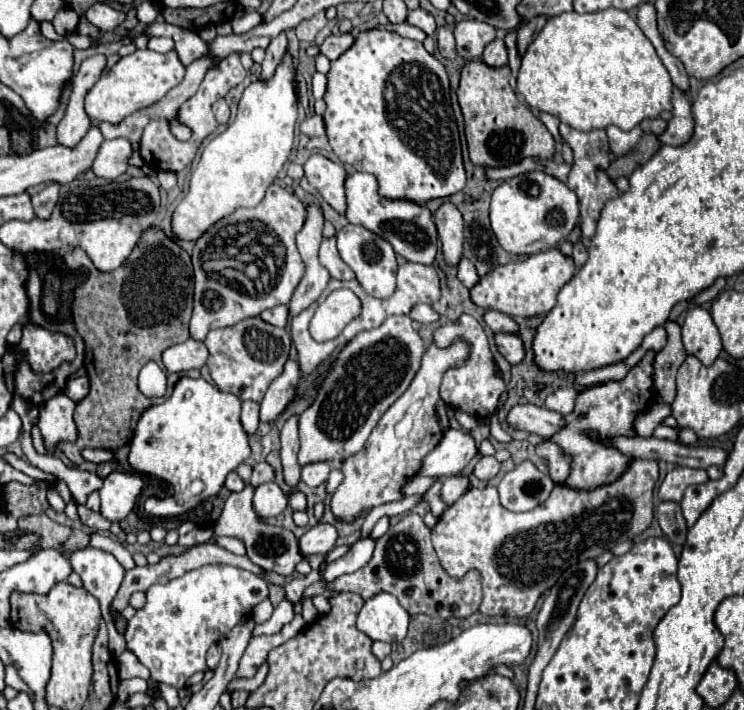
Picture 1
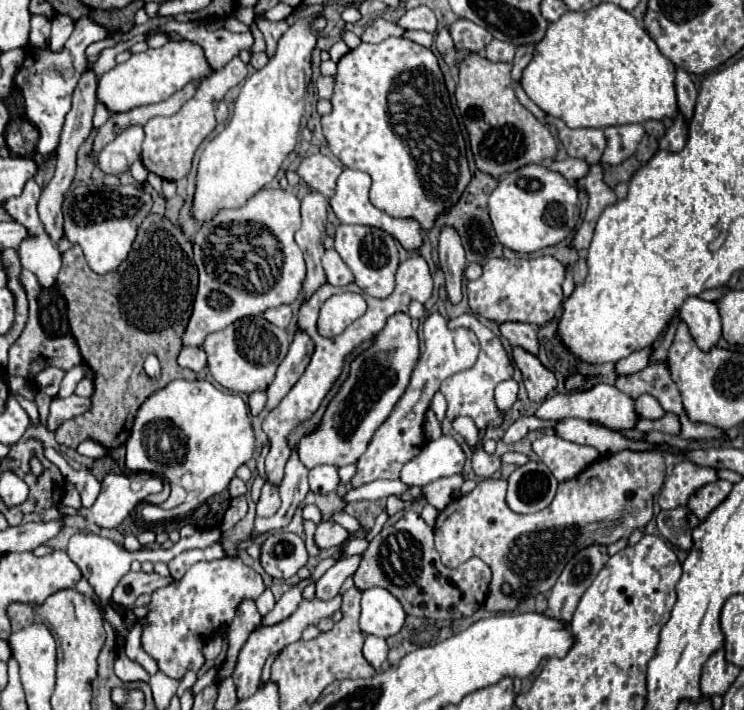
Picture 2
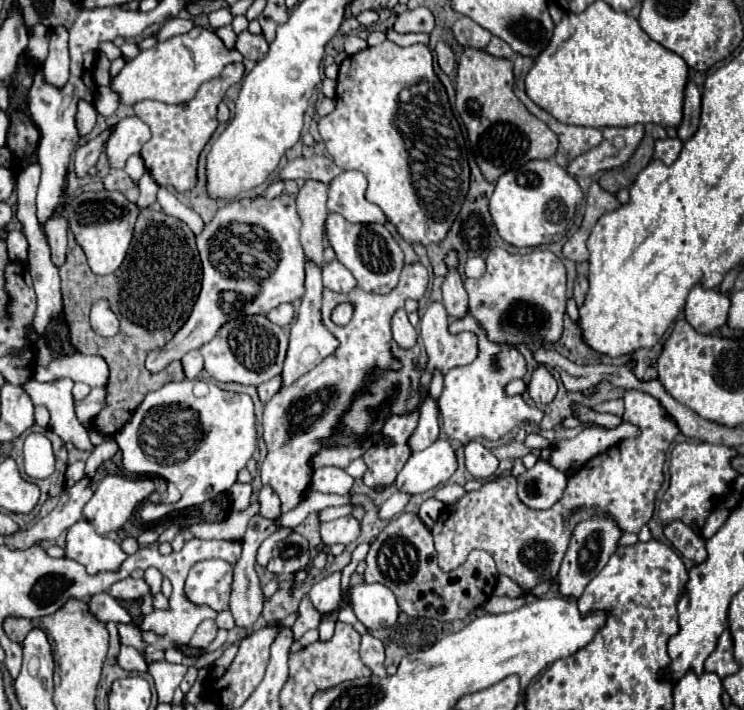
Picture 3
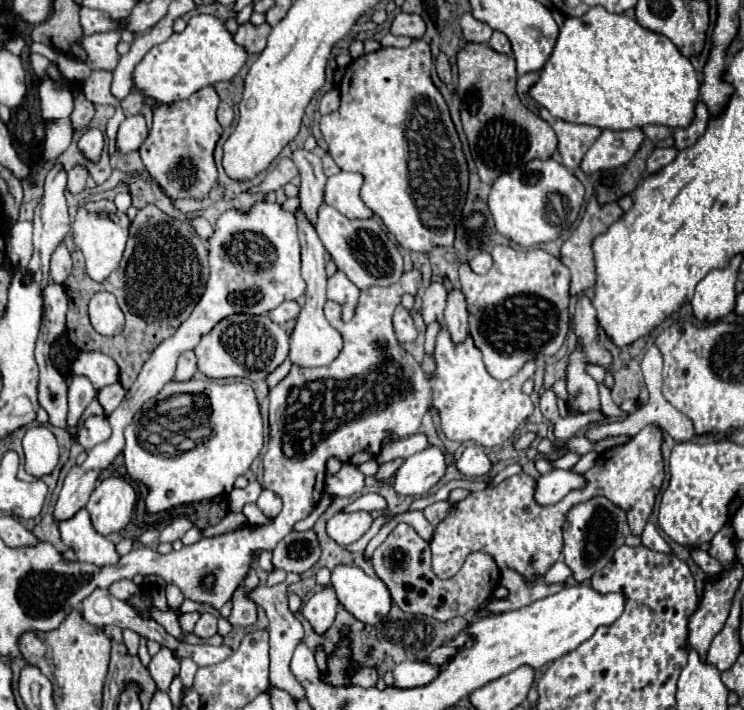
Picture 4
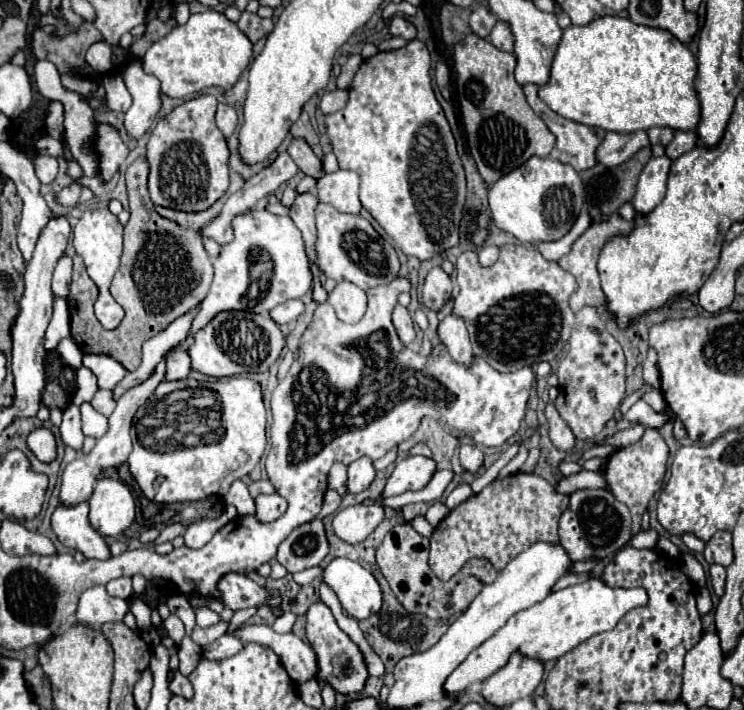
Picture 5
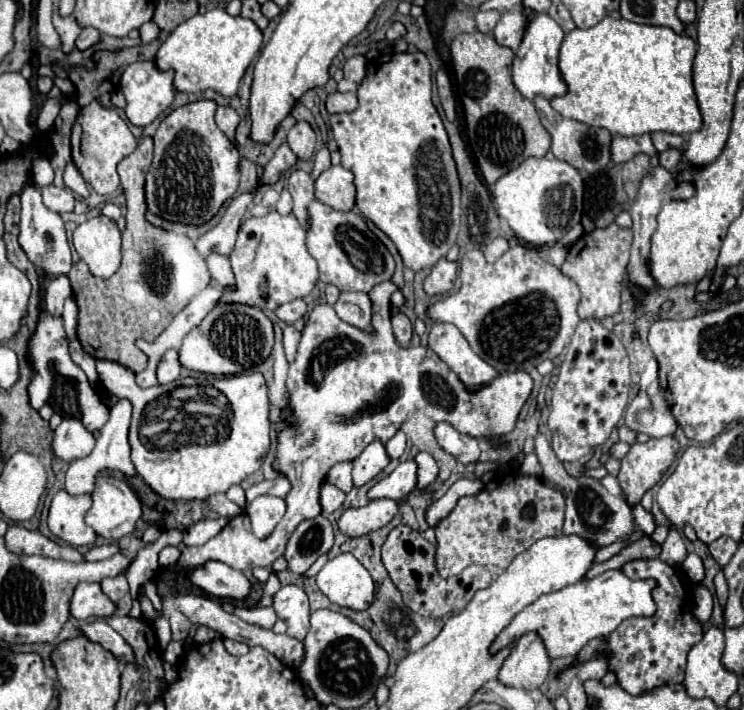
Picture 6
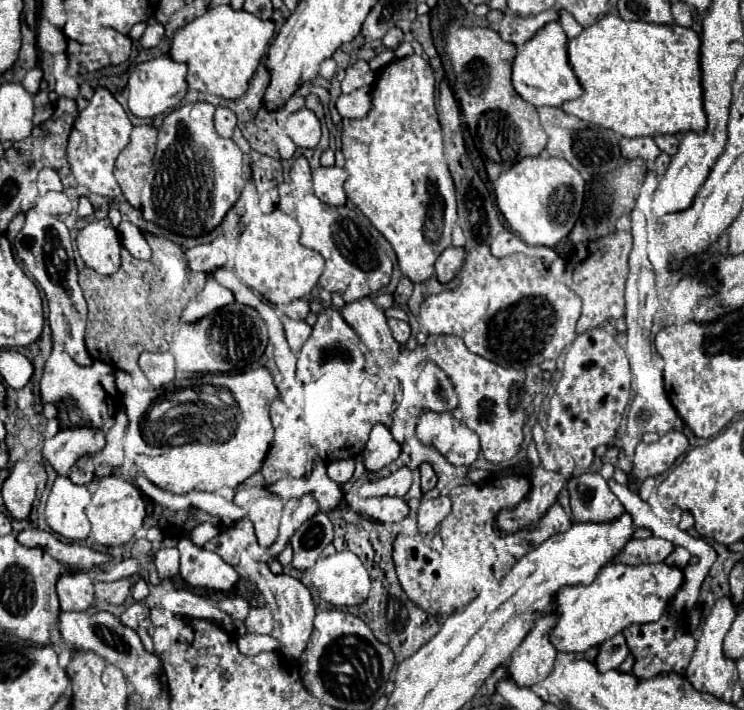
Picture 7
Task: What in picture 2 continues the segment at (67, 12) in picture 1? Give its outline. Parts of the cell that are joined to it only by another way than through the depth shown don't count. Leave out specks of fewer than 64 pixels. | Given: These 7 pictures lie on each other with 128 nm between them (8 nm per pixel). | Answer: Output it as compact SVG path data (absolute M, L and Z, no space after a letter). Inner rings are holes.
M56 14L52 18L52 38L50 38L50 48L52 50L60 50L64 48L64 42L68 40L68 36L74 30L74 20L66 14Z

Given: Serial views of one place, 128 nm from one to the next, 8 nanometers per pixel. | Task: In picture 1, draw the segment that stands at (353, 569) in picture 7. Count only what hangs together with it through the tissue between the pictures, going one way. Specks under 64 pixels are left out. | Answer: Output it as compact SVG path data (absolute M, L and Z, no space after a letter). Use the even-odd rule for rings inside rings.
M380 592L368 598L358 614L358 630L372 640L400 644L408 634L408 612L400 606L396 596Z

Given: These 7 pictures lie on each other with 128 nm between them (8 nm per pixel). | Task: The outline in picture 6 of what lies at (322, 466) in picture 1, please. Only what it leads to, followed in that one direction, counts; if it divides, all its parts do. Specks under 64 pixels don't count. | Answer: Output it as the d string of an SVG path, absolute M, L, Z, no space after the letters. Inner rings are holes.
M380 442L368 444L364 448L364 452L354 460L354 470L352 470L352 478L354 478L354 486L360 488L364 484L368 484L370 480L374 480L386 466L388 466L388 456L386 450Z

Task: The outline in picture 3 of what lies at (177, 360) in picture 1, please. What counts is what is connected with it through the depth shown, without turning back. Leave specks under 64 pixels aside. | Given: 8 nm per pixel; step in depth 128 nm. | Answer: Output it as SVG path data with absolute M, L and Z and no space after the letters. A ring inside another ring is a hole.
M192 350L192 352L188 352L182 358L182 366L184 366L186 378L196 378L202 372L202 368L204 368L204 360L202 360L202 356L200 356L198 350Z

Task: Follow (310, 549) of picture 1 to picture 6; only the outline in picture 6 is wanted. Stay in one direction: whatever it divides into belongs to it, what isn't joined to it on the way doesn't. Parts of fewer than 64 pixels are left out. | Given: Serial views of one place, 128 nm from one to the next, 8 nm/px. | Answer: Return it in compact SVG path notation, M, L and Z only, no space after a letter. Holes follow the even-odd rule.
M370 500L362 508L348 508L342 512L338 520L338 528L342 534L350 538L366 536L382 526L386 526L398 512L398 504L394 500Z

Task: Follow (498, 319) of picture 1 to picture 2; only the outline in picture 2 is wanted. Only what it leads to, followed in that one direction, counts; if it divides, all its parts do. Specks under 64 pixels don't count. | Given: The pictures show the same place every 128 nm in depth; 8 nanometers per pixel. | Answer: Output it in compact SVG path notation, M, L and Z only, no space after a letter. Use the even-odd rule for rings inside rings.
M504 322L498 326L500 334L514 346L522 346L532 354L538 354L538 338L536 326L524 322Z

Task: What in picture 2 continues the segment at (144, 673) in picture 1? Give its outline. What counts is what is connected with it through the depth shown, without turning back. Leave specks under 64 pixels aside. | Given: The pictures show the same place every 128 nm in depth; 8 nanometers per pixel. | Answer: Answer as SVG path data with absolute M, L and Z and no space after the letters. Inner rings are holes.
M134 626L130 632L128 632L128 636L126 636L126 646L124 646L124 652L126 652L126 656L130 658L130 660L134 660L134 662L138 662L150 676L152 674L156 674L158 672L158 668L156 668L156 662L140 648L140 626Z

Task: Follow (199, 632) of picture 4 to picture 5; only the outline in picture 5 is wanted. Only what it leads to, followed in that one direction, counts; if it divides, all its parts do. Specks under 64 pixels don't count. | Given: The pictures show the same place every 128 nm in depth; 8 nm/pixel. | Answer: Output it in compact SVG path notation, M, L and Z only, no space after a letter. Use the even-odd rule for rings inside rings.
M198 608L198 610L196 610L196 624L198 624L200 628L210 628L210 626L216 624L216 622L220 622L220 618L218 618L216 612L212 612L212 610L208 610L208 608Z

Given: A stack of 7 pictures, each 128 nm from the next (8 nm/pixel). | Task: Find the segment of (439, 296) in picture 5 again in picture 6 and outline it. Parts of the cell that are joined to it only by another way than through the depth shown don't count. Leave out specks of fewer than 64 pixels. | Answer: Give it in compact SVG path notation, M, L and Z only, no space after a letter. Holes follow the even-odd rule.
M442 258L428 274L428 278L424 280L424 292L428 296L440 296L440 294L448 294L454 286L456 280L456 262L448 262L446 258Z

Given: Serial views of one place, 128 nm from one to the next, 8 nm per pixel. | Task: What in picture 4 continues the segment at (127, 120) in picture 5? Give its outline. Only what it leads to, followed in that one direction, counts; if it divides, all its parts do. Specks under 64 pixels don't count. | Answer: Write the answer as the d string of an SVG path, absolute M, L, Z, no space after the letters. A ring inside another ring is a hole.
M132 116L126 118L120 128L118 128L118 136L116 136L116 148L122 154L130 154L136 152L140 148L140 144L146 140L148 136L148 128L142 116Z

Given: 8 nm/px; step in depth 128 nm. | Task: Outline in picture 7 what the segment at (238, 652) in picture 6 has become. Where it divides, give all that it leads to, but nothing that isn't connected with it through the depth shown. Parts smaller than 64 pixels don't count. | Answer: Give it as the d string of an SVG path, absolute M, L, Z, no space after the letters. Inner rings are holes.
M246 634L242 638L236 640L236 646L242 654L248 654L248 656L254 656L258 652L264 652L264 650L278 650L278 640L272 638L272 636L256 636L256 634Z

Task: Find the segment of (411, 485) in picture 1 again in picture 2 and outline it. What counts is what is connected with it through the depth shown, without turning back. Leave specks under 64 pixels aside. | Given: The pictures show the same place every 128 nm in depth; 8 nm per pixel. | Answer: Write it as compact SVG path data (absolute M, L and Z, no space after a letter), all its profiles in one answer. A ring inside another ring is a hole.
M374 480L370 484L364 484L360 488L350 490L344 496L344 502L352 502L352 500L378 500L378 498L386 498L390 494L404 494L408 490L408 486L402 480Z

